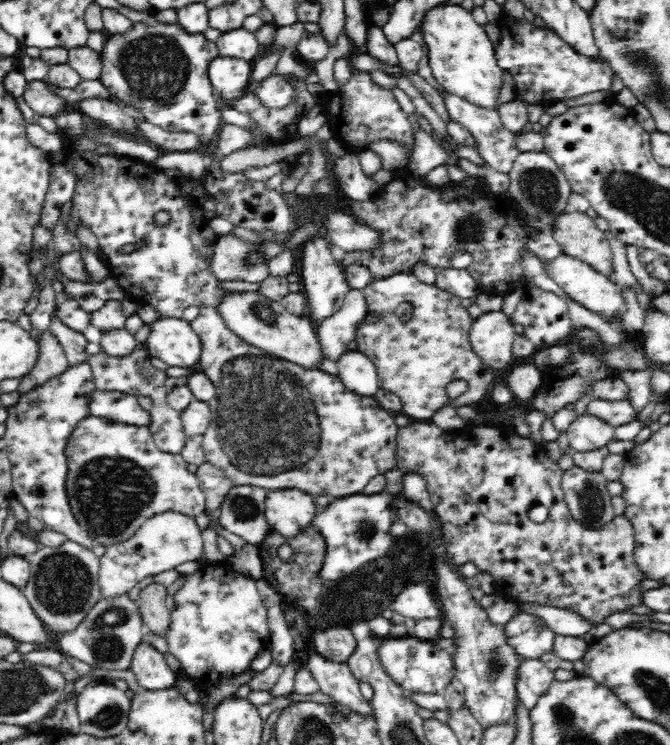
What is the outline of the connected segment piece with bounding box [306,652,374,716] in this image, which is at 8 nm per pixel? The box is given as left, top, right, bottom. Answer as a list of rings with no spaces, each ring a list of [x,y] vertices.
[[[314,652],[306,667],[319,684],[319,690],[331,696],[335,702],[348,706],[351,712],[373,716],[373,706],[359,689],[359,680],[352,674],[347,663],[332,662]]]

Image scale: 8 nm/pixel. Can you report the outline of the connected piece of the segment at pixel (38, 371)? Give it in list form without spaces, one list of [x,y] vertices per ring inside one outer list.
[[[49,330],[42,332],[37,340],[38,360],[34,368],[26,376],[20,378],[17,390],[21,394],[26,394],[34,390],[36,386],[52,380],[54,376],[58,376],[70,366],[62,345]]]

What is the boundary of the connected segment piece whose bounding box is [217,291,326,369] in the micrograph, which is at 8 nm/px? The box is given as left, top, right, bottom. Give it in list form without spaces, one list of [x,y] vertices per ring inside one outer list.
[[[258,291],[224,295],[217,304],[217,313],[222,317],[226,328],[241,340],[288,362],[294,362],[304,368],[318,369],[317,365],[326,359],[323,358],[314,324],[308,316],[296,316],[286,310],[280,301],[270,300]]]

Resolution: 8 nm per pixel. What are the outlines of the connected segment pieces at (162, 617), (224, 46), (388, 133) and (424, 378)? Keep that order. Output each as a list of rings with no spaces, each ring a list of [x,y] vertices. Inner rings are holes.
[[[152,583],[139,593],[139,611],[145,628],[160,637],[166,638],[168,626],[172,622],[171,612],[166,609],[166,587],[162,584]]]
[[[243,27],[222,33],[215,44],[222,57],[241,58],[254,63],[254,58],[260,54],[255,33]]]
[[[352,70],[352,76],[344,86],[338,86],[338,90],[332,93],[324,92],[321,102],[318,103],[324,108],[327,122],[332,126],[332,138],[338,141],[346,152],[359,154],[360,151],[368,151],[373,142],[388,140],[404,144],[410,149],[409,157],[411,156],[415,132],[408,115],[402,111],[391,90],[385,90],[372,82],[369,72]]]
[[[413,272],[396,273],[392,276],[376,280],[362,290],[364,295],[367,315],[356,327],[353,340],[358,342],[357,350],[367,356],[376,367],[379,375],[379,388],[393,392],[402,401],[401,413],[412,420],[426,421],[432,418],[442,406],[475,405],[490,390],[494,384],[494,370],[490,370],[473,352],[469,345],[469,332],[474,318],[470,316],[467,308],[460,304],[461,299],[448,291],[441,290],[435,285],[424,284]],[[402,302],[410,302],[414,308],[410,320],[400,321],[394,313],[395,307]],[[453,380],[466,380],[468,390],[455,399],[446,395],[446,386]]]

